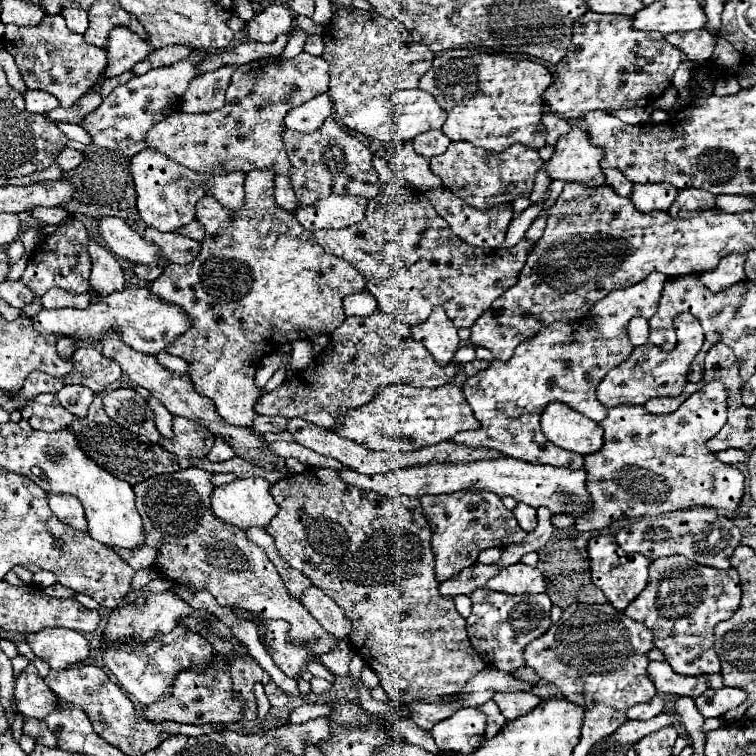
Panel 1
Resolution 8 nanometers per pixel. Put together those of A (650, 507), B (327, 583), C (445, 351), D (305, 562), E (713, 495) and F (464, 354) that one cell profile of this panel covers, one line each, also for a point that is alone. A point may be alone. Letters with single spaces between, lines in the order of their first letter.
A E
B D
C
F

